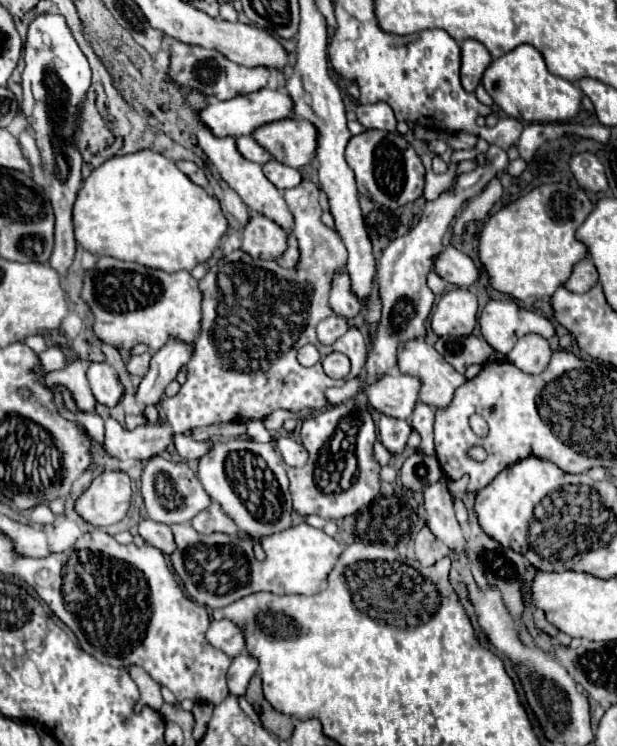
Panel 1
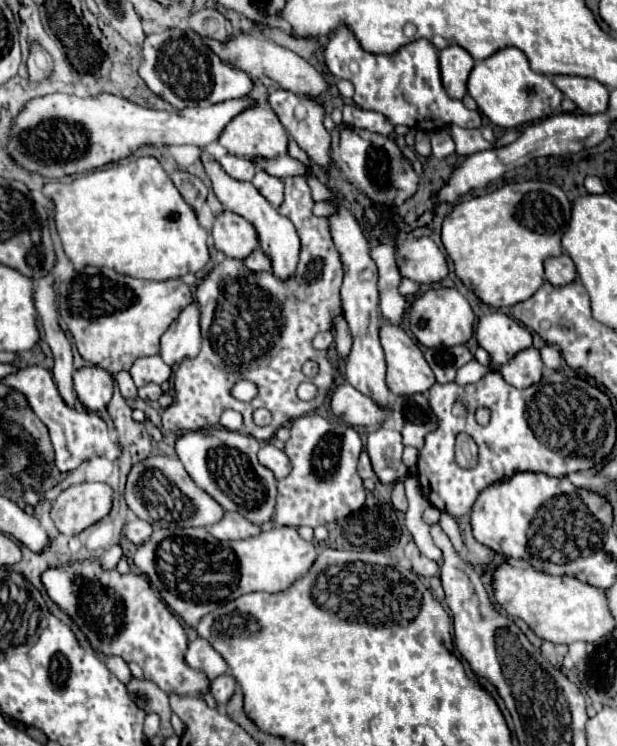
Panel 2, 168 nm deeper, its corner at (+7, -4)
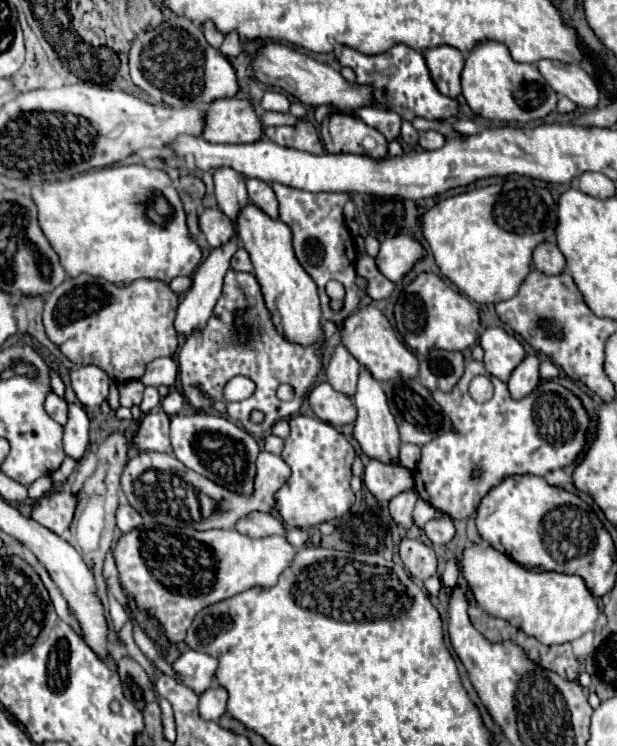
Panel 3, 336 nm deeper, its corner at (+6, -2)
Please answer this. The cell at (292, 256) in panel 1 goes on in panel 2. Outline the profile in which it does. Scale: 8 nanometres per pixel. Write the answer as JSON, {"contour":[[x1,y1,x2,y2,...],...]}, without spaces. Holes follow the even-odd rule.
{"contour":[[261,249,253,251,253,253,245,259,245,265,247,265,251,271,271,271,271,267,273,267,269,255,267,255,265,251,261,251]]}

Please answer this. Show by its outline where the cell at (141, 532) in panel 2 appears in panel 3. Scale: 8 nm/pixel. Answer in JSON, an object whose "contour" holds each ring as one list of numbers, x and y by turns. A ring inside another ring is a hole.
{"contour":[[120,503,116,509,116,525,122,533,128,533,128,529,136,529,136,525,142,523,140,513,136,513,134,507,130,507,128,503]]}

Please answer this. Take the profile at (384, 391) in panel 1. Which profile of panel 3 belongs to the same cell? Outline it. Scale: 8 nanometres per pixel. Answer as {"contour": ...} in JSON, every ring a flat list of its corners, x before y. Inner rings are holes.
{"contour":[[318,383,308,393,308,403,314,415,330,425,354,423,356,407,350,397,336,393,330,383]]}

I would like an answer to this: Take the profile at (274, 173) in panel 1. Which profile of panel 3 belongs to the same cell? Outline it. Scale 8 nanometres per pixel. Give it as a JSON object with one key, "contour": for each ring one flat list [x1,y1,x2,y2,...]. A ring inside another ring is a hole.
{"contour":[[246,179,246,191,248,191,252,205,256,205,268,217,278,219,278,201,276,201,276,195,272,193,268,183,256,181,256,179]]}

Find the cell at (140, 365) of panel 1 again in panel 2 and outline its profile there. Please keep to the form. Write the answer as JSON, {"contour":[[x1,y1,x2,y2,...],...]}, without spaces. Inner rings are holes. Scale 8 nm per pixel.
{"contour":[[153,355,153,357,141,357,141,359,137,359,133,363,133,367,131,367,129,373,131,373,131,377,133,377,133,381,135,381,137,387,141,387,145,383,151,383,151,381,157,383,157,385,161,385,163,381,169,379,171,367,167,367,163,363,163,359,159,359,159,355]]}

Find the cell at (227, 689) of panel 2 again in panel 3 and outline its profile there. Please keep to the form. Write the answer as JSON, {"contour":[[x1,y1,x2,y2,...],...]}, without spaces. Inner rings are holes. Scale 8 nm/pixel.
{"contour":[[212,685,206,693,200,695,198,711,204,721,218,721,226,713,226,699,228,693,218,685]]}

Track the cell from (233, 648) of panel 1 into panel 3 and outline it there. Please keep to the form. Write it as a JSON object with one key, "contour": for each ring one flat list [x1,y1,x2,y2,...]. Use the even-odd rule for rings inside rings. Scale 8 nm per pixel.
{"contour":[[188,649,172,663,172,669,186,687,190,687,196,695,202,695,214,681,216,659,206,653]]}

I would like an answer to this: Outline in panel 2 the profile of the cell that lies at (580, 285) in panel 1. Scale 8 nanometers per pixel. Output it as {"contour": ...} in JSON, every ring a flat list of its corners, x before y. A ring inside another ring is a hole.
{"contour":[[563,253,561,257,547,259,545,279,555,287,563,287,567,283,573,283,577,279,577,267,575,267,573,259,567,253]]}

